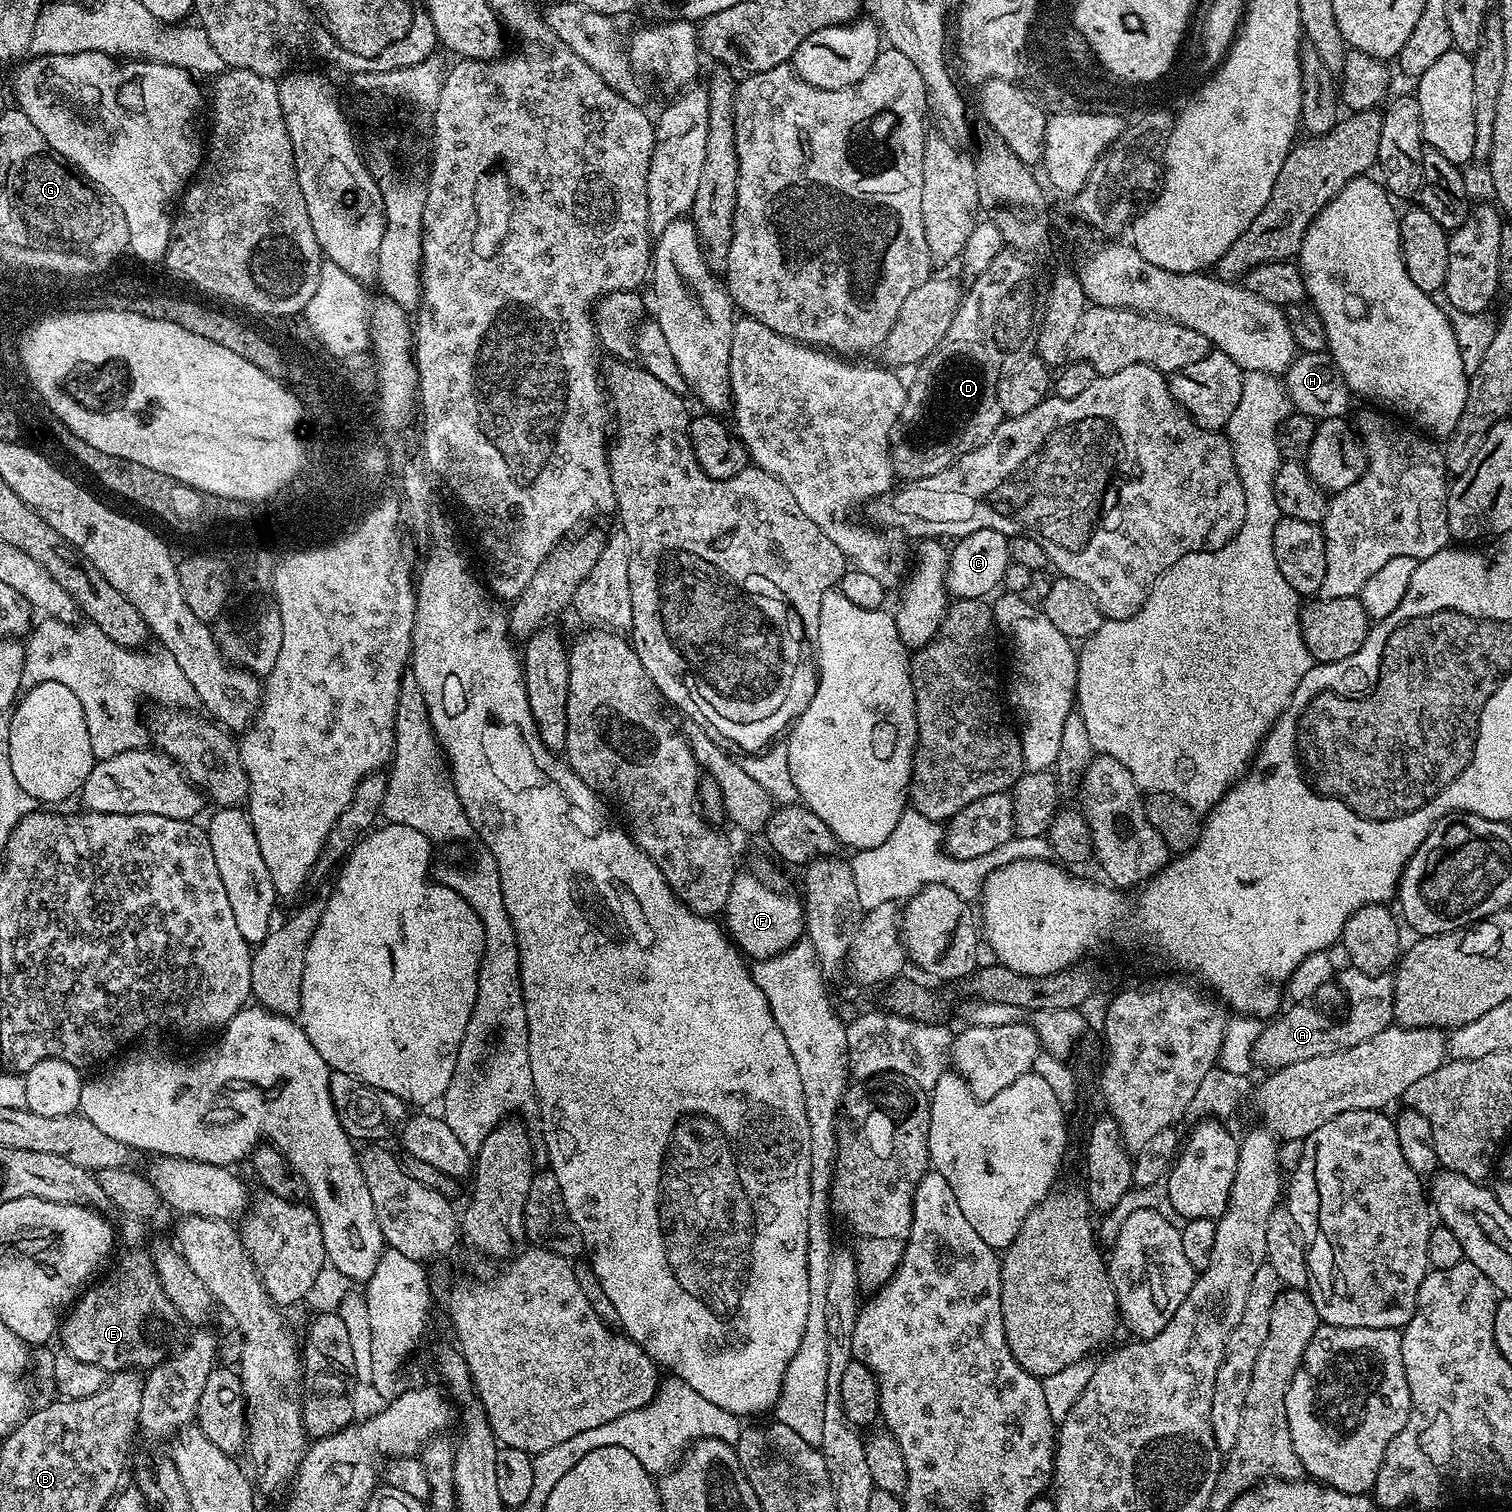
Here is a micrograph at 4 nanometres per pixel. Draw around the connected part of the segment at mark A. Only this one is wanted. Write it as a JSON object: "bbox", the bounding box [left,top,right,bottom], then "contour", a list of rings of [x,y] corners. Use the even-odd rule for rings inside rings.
{"bbox":[1252,966,1393,1070],"contour":[[[1351,966],[1338,972],[1338,984],[1344,987],[1344,996],[1348,999],[1348,1017],[1345,1020],[1331,1020],[1324,1012],[1319,1012],[1308,1002],[1296,1002],[1285,1007],[1282,1014],[1271,1019],[1261,1027],[1260,1036],[1252,1047],[1252,1063],[1264,1067],[1264,1070],[1285,1068],[1294,1062],[1306,1062],[1306,1058],[1318,1058],[1338,1054],[1374,1038],[1393,1023],[1392,1014],[1392,976],[1371,976]]]}

